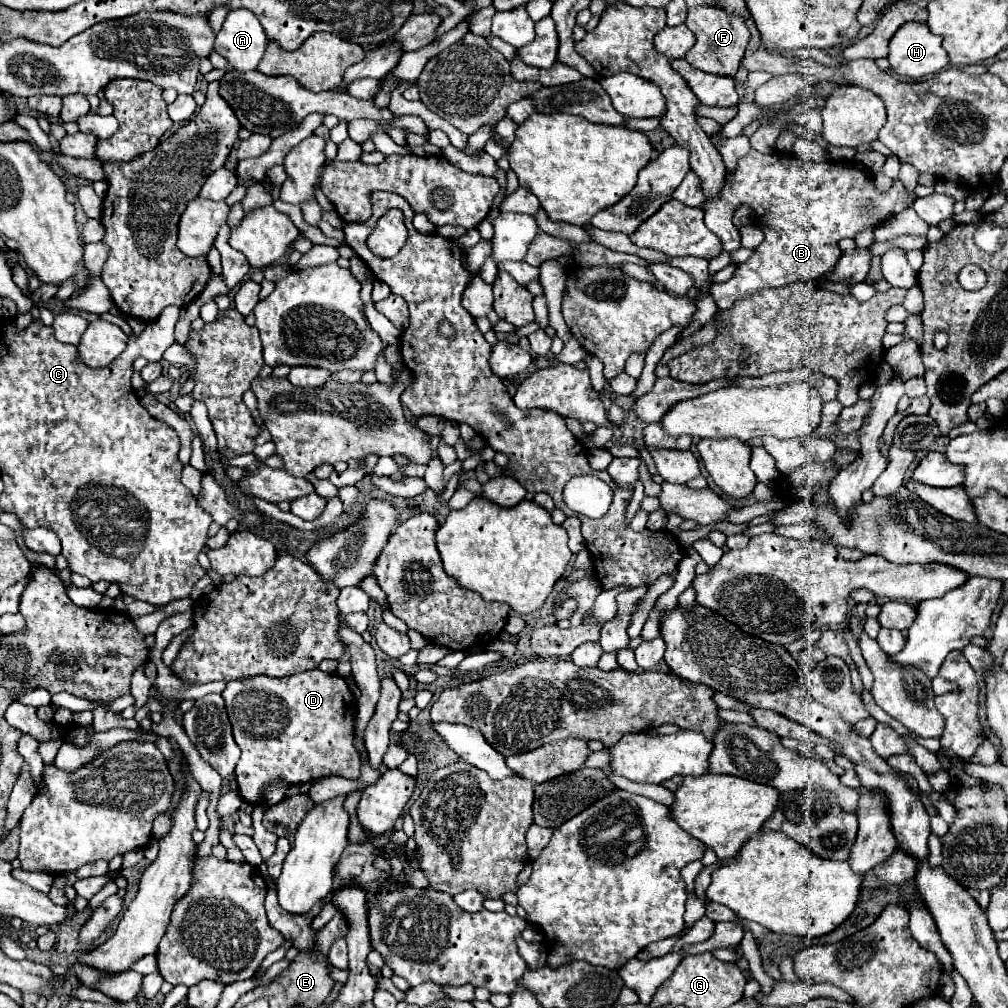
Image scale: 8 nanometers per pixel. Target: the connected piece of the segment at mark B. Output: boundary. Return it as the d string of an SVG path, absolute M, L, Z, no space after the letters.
M752 149L738 159L734 171L726 171L720 193L708 197L702 205L706 227L714 233L720 229L720 211L738 205L748 205L754 211L754 223L764 233L764 241L754 257L738 265L734 277L726 283L712 285L718 309L726 311L736 301L748 299L762 289L784 287L830 273L842 255L838 247L842 237L858 235L868 227L874 229L878 223L884 225L912 203L914 197L900 179L882 191L874 185L874 179L854 163L812 163L788 153L760 153Z

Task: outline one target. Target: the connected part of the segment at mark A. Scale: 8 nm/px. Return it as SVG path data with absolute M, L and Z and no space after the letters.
M232 9L216 35L214 49L226 57L234 69L256 69L264 55L266 33L258 17L248 9Z

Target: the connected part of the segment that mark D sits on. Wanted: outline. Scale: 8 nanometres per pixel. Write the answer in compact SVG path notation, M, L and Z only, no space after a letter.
M314 669L282 679L262 675L236 679L226 683L222 697L234 739L242 751L236 765L236 783L242 799L248 803L260 803L262 787L278 779L296 785L324 775L342 775L346 779L360 777L360 759L354 747L352 727L356 699L346 679L338 673Z

